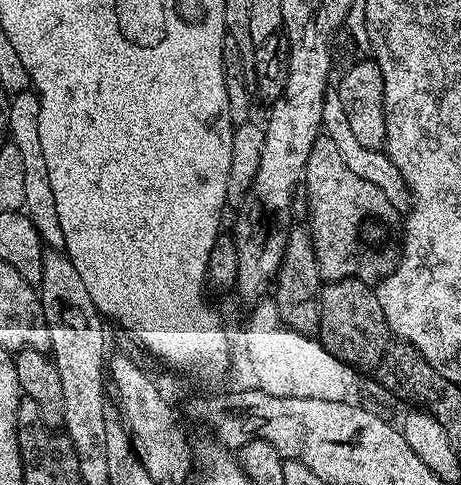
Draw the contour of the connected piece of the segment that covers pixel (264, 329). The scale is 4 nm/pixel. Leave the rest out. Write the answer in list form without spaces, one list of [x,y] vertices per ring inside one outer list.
[[[259,300],[247,320],[243,344],[256,387],[276,397],[318,398],[341,401],[348,397],[346,367],[321,344],[320,339],[301,335],[282,322],[276,301]]]

